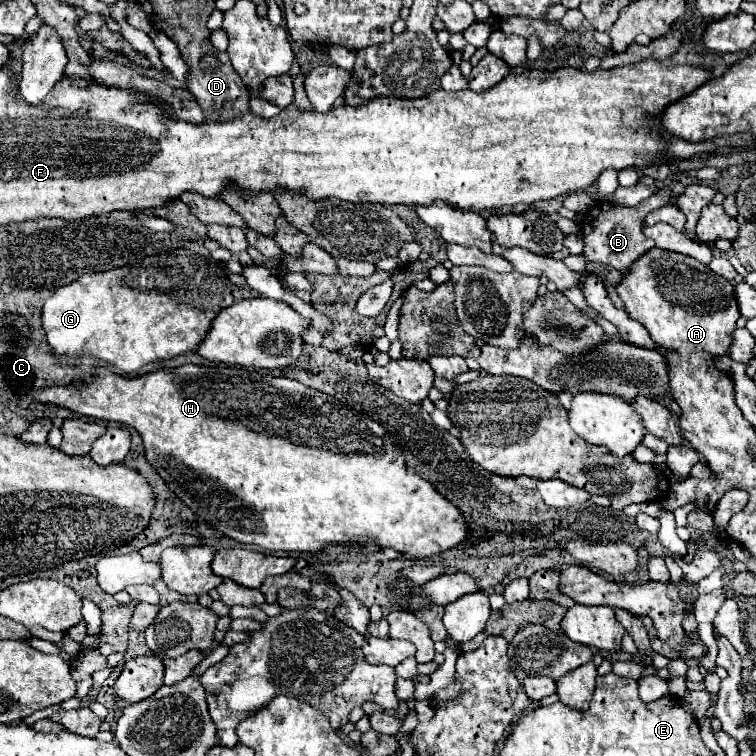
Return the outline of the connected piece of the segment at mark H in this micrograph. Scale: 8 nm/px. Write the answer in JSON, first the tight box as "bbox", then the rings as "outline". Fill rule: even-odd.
{"bbox":[36,351,470,557],"outline":[[[334,351],[334,371],[304,371],[304,379],[308,381],[296,381],[288,377],[270,377],[256,371],[236,369],[236,367],[196,367],[196,365],[184,365],[170,371],[156,371],[142,377],[122,377],[112,373],[106,367],[96,369],[96,377],[92,383],[76,385],[76,387],[50,387],[36,395],[42,403],[56,403],[60,407],[66,407],[70,411],[76,411],[80,415],[116,421],[134,427],[144,441],[146,447],[146,459],[154,469],[166,479],[170,489],[196,513],[206,517],[210,525],[214,525],[220,533],[240,541],[258,545],[266,551],[304,551],[304,553],[322,553],[328,545],[354,545],[354,543],[374,543],[380,547],[392,547],[400,551],[406,557],[432,557],[446,549],[458,547],[470,537],[470,527],[464,521],[464,515],[458,507],[454,507],[444,495],[436,491],[432,483],[422,479],[416,473],[408,471],[408,463],[404,453],[400,451],[396,439],[380,425],[378,421],[378,405],[380,405],[380,385],[372,383],[366,375],[366,367],[362,363],[354,363],[350,357],[342,357]],[[322,379],[322,383],[312,387],[310,381]],[[336,447],[340,447],[340,453],[334,455]]]}

